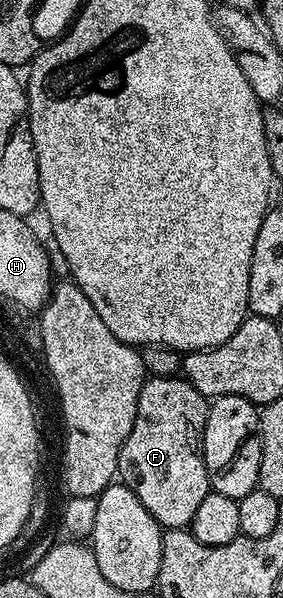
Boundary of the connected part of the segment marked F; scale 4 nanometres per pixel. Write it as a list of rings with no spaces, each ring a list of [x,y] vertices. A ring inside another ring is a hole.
[[[154,376],[145,379],[140,391],[136,421],[126,442],[120,447],[118,476],[124,485],[134,490],[134,494],[138,494],[138,502],[142,502],[146,510],[150,510],[152,517],[160,523],[161,529],[187,529],[198,510],[198,505],[202,503],[202,498],[209,494],[202,443],[208,405],[209,401],[201,392],[194,390],[192,384],[174,376]]]

